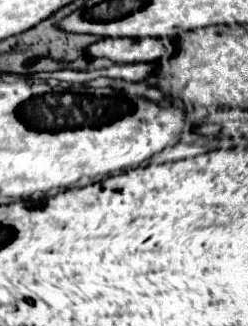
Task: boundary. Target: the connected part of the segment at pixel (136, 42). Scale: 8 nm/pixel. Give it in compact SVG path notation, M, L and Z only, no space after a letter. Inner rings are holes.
M100 39L88 47L90 57L108 57L114 63L156 63L174 53L172 39Z

